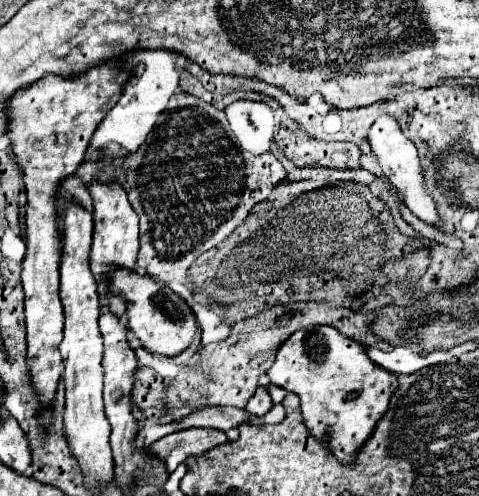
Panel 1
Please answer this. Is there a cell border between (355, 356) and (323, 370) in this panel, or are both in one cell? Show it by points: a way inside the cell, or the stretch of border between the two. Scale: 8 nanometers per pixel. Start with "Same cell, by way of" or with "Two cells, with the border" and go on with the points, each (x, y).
Same cell, by way of (352, 355)

